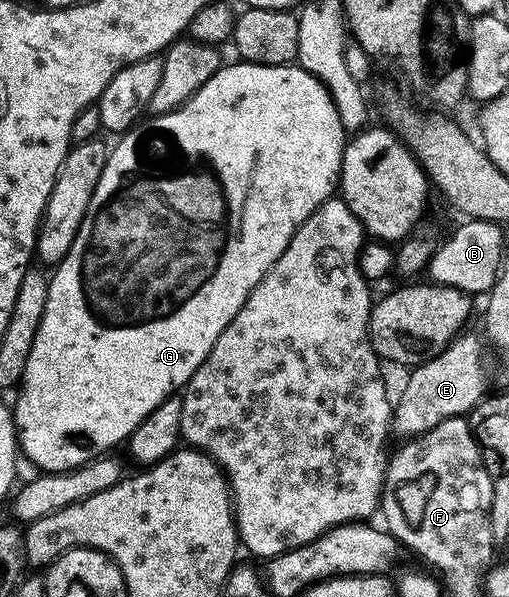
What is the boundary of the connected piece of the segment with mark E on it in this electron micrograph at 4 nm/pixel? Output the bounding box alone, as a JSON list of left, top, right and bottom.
[392,332,486,438]

